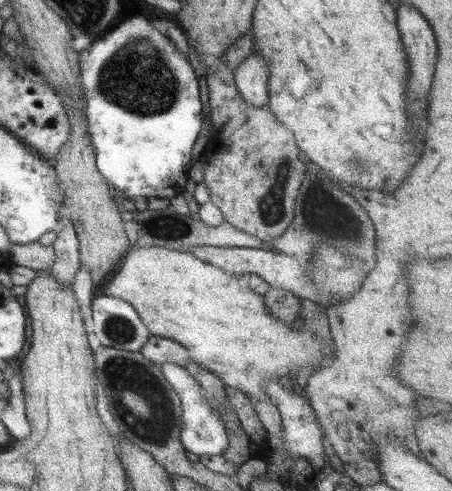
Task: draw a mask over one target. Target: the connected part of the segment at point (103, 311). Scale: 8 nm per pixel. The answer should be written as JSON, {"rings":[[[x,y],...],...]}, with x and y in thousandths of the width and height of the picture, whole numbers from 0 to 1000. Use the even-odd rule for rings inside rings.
{"rings":[[[210,597],[204,648],[226,705],[308,715],[334,682],[296,625],[268,607]]]}

